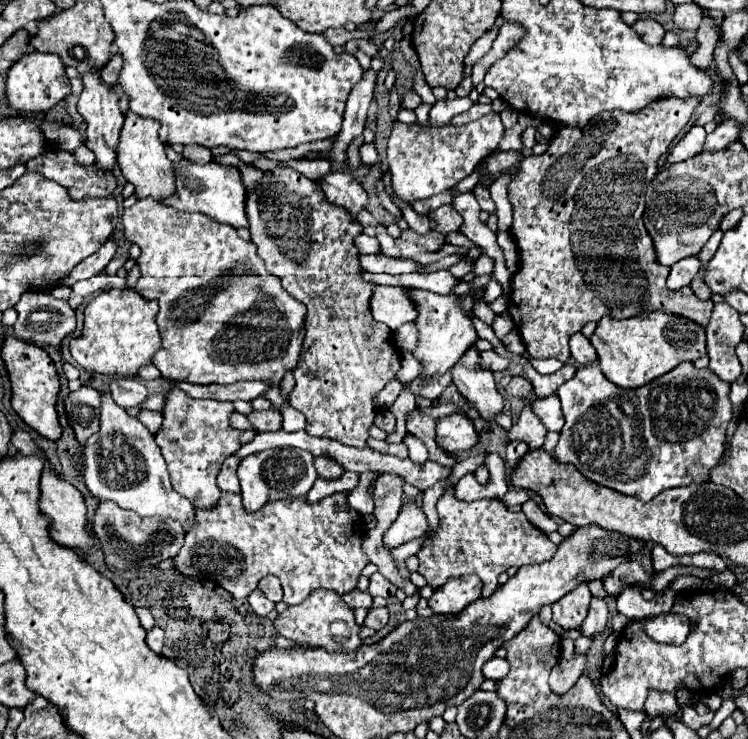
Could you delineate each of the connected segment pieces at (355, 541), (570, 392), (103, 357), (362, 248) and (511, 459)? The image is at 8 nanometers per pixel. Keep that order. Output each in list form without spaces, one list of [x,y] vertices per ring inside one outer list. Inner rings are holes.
[[[222,493],[220,503],[208,511],[196,511],[196,523],[186,531],[186,541],[180,553],[174,557],[174,569],[192,579],[208,579],[226,589],[234,599],[248,597],[258,581],[266,575],[276,575],[282,581],[284,603],[296,605],[302,603],[310,591],[324,587],[344,595],[356,589],[362,569],[368,565],[368,557],[362,551],[364,523],[360,513],[348,505],[348,493],[334,493],[320,499],[318,503],[306,503],[304,499],[280,499],[280,503],[266,503],[260,511],[244,511],[242,499],[238,493]]]
[[[596,363],[586,365],[558,389],[566,423],[560,431],[554,457],[562,463],[572,463],[590,481],[610,487],[622,495],[638,497],[640,501],[650,501],[660,491],[670,487],[706,483],[710,469],[718,463],[724,451],[726,427],[732,419],[728,393],[730,383],[718,379],[710,369],[696,369],[692,363],[680,363],[680,367],[674,367],[666,375],[660,375],[660,379],[654,379],[636,391],[610,383]]]
[[[106,289],[84,307],[82,335],[70,341],[70,353],[86,371],[110,377],[134,377],[140,367],[152,363],[152,355],[162,347],[154,321],[156,301],[144,301],[134,289]]]
[[[364,233],[356,235],[356,249],[358,249],[360,253],[376,253],[376,251],[380,251],[376,237],[368,237],[368,235],[364,235]]]
[[[510,441],[508,447],[506,447],[506,465],[508,467],[516,467],[518,461],[524,457],[524,453],[528,453],[528,443]]]

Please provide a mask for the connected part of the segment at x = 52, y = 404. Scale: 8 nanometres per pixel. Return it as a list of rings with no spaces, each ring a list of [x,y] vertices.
[[[6,337],[2,343],[2,359],[10,377],[12,409],[28,427],[38,431],[42,437],[52,439],[52,441],[60,439],[62,427],[56,415],[56,397],[60,391],[60,383],[58,383],[58,375],[56,375],[50,355],[38,345],[24,343],[16,337]]]

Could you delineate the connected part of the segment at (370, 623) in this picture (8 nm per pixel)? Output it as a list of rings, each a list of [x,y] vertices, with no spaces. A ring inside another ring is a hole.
[[[372,607],[372,609],[368,611],[368,615],[366,615],[364,625],[370,627],[370,629],[374,629],[374,631],[378,631],[378,629],[382,629],[382,627],[388,623],[388,617],[390,617],[388,607],[380,607],[380,609],[374,609],[374,607]]]

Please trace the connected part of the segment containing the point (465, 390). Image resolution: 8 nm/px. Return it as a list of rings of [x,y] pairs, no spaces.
[[[472,345],[462,355],[462,361],[456,363],[456,367],[452,369],[452,383],[488,423],[494,419],[496,413],[502,411],[504,399],[496,389],[492,371],[482,369],[480,349],[476,345]]]

